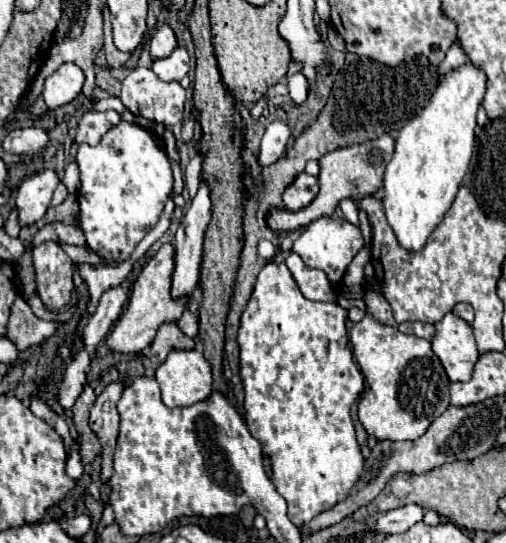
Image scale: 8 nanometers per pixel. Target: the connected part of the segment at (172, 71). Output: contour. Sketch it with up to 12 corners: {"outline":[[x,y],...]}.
{"outline":[[183,45],[169,57],[153,61],[161,81],[181,81],[189,71]]}

